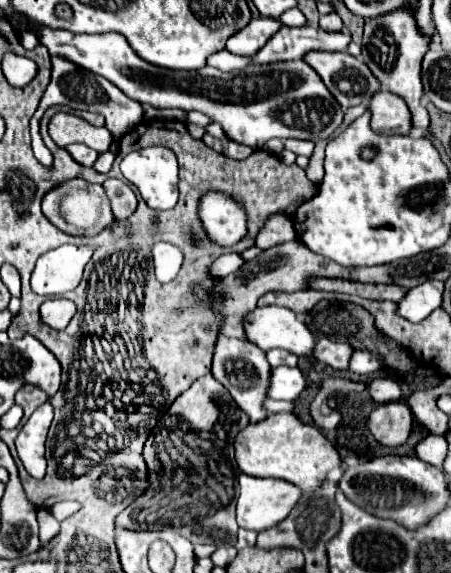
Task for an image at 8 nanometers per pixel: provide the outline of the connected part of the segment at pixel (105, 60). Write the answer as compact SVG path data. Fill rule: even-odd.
M16 16L16 20L20 30L36 32L40 44L44 44L52 56L68 58L74 64L104 76L140 104L150 104L158 110L198 110L210 116L212 122L218 122L228 140L252 150L262 148L272 138L304 138L312 142L330 138L342 124L340 104L334 102L334 96L326 90L320 76L316 76L304 60L250 64L244 70L232 72L220 72L212 66L204 66L194 72L176 72L140 60L128 46L126 38L116 32L74 34L68 30L54 30L44 24L28 24L22 16Z

